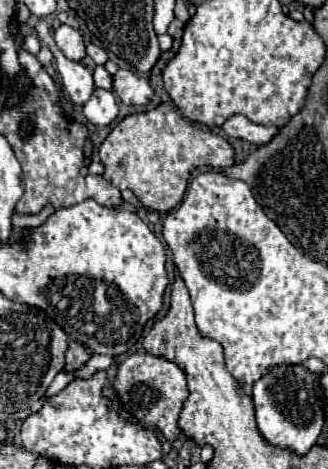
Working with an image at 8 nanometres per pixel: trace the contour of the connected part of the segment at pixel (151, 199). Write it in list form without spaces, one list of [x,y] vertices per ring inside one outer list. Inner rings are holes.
[[[173,104],[125,116],[99,148],[105,166],[103,178],[119,190],[131,190],[149,210],[173,210],[185,192],[191,172],[199,166],[227,168],[233,164],[233,148],[217,132],[195,126]]]

